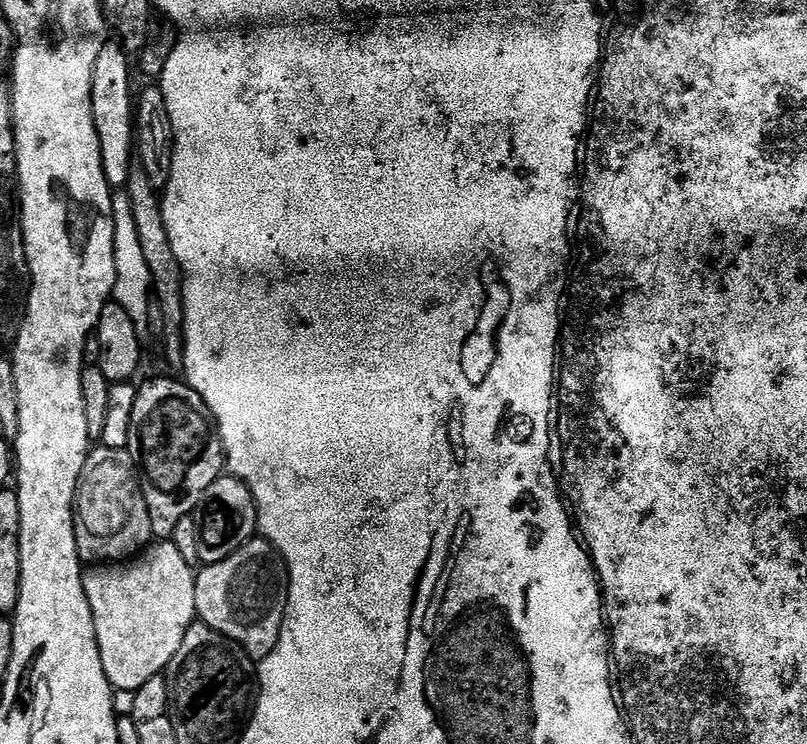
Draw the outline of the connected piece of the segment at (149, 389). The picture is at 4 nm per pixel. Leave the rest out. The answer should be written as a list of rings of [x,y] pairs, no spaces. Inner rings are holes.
[[[172,378],[176,380],[148,380],[142,383],[136,390],[136,401],[134,402],[134,418],[130,418],[130,442],[128,448],[134,453],[134,459],[140,474],[140,479],[144,486],[144,497],[146,498],[146,506],[150,510],[150,526],[152,527],[153,537],[170,538],[174,534],[174,530],[178,526],[178,522],[182,522],[182,518],[193,515],[196,507],[202,502],[202,494],[206,494],[206,490],[210,490],[210,486],[220,477],[226,468],[226,457],[224,455],[224,443],[220,437],[220,430],[216,427],[216,421],[212,419],[212,412],[206,406],[204,399],[191,388],[187,382],[180,378]]]

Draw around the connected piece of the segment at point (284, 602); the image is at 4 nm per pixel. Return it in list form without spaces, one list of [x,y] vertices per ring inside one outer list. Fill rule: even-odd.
[[[253,538],[247,540],[230,558],[217,564],[203,565],[196,572],[196,589],[194,590],[197,617],[206,626],[218,630],[226,638],[230,638],[253,660],[259,662],[266,659],[274,650],[280,637],[282,622],[288,605],[288,563],[281,558],[280,551],[268,540]]]

